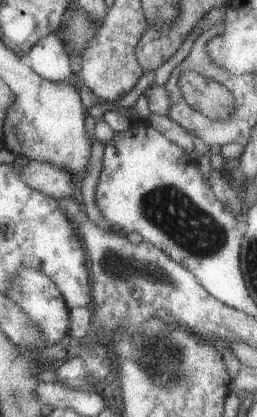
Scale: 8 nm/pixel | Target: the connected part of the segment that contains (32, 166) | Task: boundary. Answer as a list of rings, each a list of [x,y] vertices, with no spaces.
[[[31,160],[22,174],[25,181],[53,199],[78,197],[78,185],[73,184],[72,175],[52,163]]]

